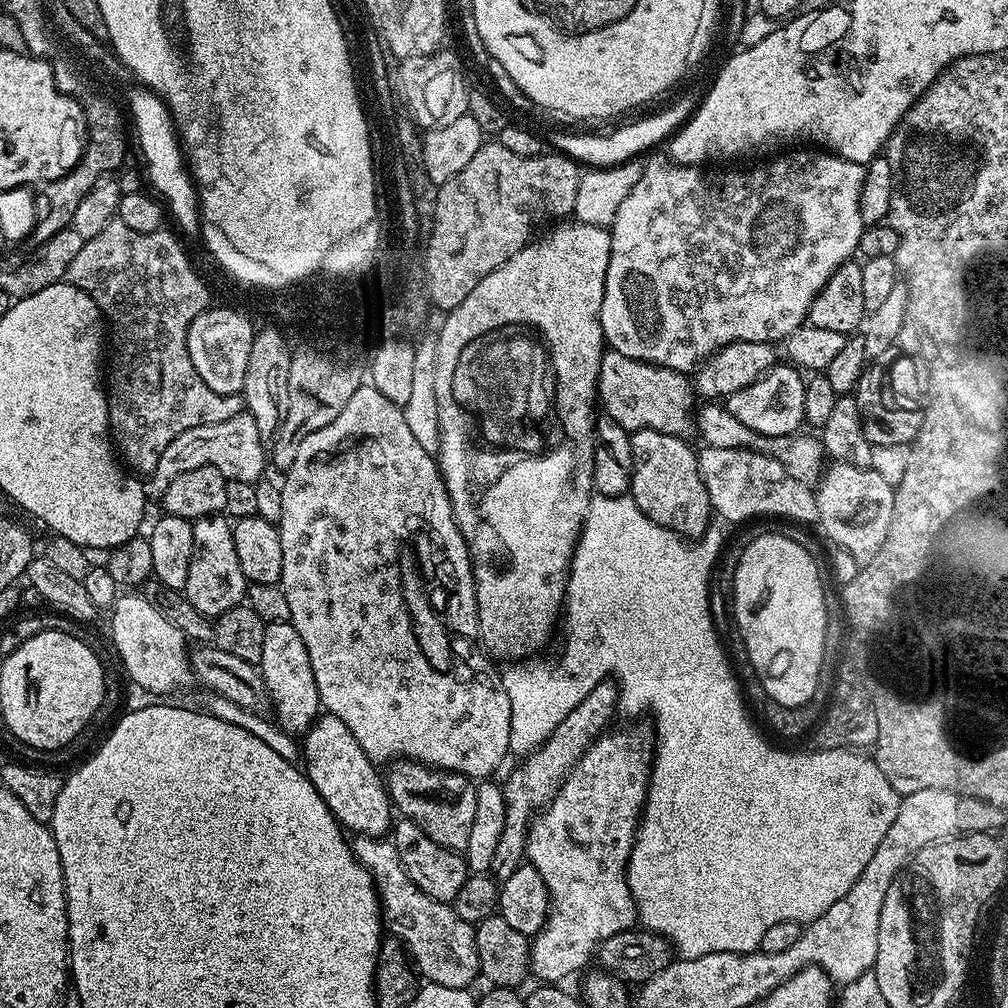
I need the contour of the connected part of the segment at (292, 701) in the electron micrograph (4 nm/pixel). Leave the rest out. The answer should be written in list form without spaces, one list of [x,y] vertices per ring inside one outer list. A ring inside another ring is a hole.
[[[290,622],[270,624],[264,629],[260,677],[268,691],[270,708],[276,724],[291,734],[303,734],[321,715],[322,705],[318,694],[318,682],[314,682],[314,670],[310,670],[310,654],[306,654],[306,642],[294,630]]]

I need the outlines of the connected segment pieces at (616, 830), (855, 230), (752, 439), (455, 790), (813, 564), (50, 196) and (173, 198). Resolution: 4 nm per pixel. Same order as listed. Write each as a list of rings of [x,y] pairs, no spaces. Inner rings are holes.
[[[613,730],[605,731],[592,741],[591,746],[584,751],[580,760],[569,770],[568,777],[564,780],[564,785],[560,787],[556,797],[554,797],[539,815],[533,819],[532,823],[528,825],[528,841],[524,847],[526,860],[527,863],[534,866],[534,870],[538,870],[538,874],[542,878],[542,882],[548,891],[548,918],[545,920],[543,928],[536,933],[529,945],[529,967],[534,976],[537,975],[542,979],[539,981],[548,984],[560,982],[560,979],[584,967],[588,960],[591,961],[592,955],[595,953],[599,944],[606,938],[610,938],[610,934],[627,932],[638,920],[636,914],[636,899],[630,894],[626,869],[628,859],[632,853],[632,843],[636,840],[636,827],[640,825],[640,814],[644,810],[644,800],[648,797],[648,777],[654,755],[654,744],[649,737],[647,740],[640,732],[612,731]]]
[[[827,150],[808,151],[812,152],[788,152],[785,156],[776,156],[753,168],[732,166],[729,167],[732,168],[729,172],[711,172],[711,167],[708,166],[678,164],[668,158],[652,160],[648,165],[645,163],[634,190],[630,190],[630,194],[622,198],[618,214],[614,214],[614,222],[610,226],[610,262],[604,279],[604,297],[600,311],[600,325],[607,347],[628,358],[688,374],[727,344],[739,340],[780,342],[795,328],[801,327],[807,321],[810,306],[822,286],[826,286],[833,274],[857,255],[866,227],[862,222],[860,209],[865,165],[850,162]]]
[[[708,402],[703,405],[705,408],[695,413],[694,428],[700,431],[703,443],[710,448],[752,448],[756,452],[765,452],[768,456],[782,462],[785,470],[794,478],[798,478],[809,486],[819,481],[826,467],[826,453],[823,444],[815,435],[804,436],[805,434],[793,434],[791,436],[763,436],[750,426],[742,426],[734,414],[730,414],[727,407],[720,402]]]
[[[397,761],[389,770],[389,774],[386,774],[386,787],[393,807],[405,819],[415,822],[434,842],[454,852],[463,853],[475,819],[475,783],[459,772],[429,768],[416,761]]]
[[[764,536],[764,540],[756,540],[752,548],[738,562],[736,576],[737,618],[734,627],[743,640],[746,654],[753,664],[766,694],[786,707],[798,707],[814,698],[818,686],[819,671],[822,667],[823,654],[820,652],[820,640],[829,640],[830,632],[824,628],[827,622],[826,604],[820,604],[821,565],[817,557],[811,556],[796,541],[790,538],[780,540],[777,536]]]
[[[108,96],[102,100],[92,100],[92,104],[84,107],[84,120],[88,123],[88,139],[84,145],[84,153],[80,155],[80,161],[69,172],[53,179],[56,181],[49,186],[48,193],[44,196],[48,205],[45,208],[43,205],[39,209],[36,225],[26,239],[28,244],[32,243],[32,246],[45,244],[50,238],[54,238],[54,234],[69,227],[74,218],[74,210],[78,210],[78,202],[82,202],[82,198],[90,194],[90,190],[97,182],[115,173],[124,164],[122,162],[124,155],[128,152],[130,128],[126,123],[125,113],[123,111],[120,113],[119,106],[113,104]],[[124,120],[126,125],[124,125]]]
[[[136,84],[128,94],[128,114],[132,123],[134,136],[138,138],[140,150],[146,160],[146,174],[154,189],[164,200],[177,224],[190,236],[201,233],[202,217],[200,215],[199,193],[191,178],[183,149],[167,104],[156,92],[144,85]]]

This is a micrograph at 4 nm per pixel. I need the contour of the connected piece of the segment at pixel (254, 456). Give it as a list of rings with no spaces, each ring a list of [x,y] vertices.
[[[242,410],[234,418],[226,418],[226,422],[194,426],[194,430],[178,434],[178,438],[162,450],[162,458],[158,458],[158,466],[150,473],[150,480],[156,494],[162,494],[178,474],[186,474],[186,470],[195,470],[197,466],[214,466],[227,481],[256,484],[265,475],[264,464],[266,468],[266,443],[258,434],[254,417]]]

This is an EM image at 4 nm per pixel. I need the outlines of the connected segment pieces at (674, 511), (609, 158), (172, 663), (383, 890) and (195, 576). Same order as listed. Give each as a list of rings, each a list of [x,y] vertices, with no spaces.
[[[638,429],[631,433],[632,441],[632,486],[630,499],[658,526],[677,532],[682,538],[699,538],[714,520],[710,494],[706,494],[706,482],[702,482],[700,461],[697,453],[687,444],[687,439],[671,436],[660,430]]]
[[[676,100],[669,108],[656,112],[653,116],[644,116],[641,120],[632,120],[613,132],[556,132],[552,136],[552,144],[557,153],[569,160],[579,162],[592,168],[615,168],[618,164],[635,161],[636,156],[651,150],[655,144],[663,145],[683,125],[684,121],[696,111],[697,101]]]
[[[124,594],[110,609],[112,616],[111,647],[115,655],[120,655],[128,676],[140,688],[148,692],[164,692],[167,688],[180,688],[193,683],[190,667],[190,644],[185,640],[182,630],[172,625],[167,618],[148,601],[143,594]]]
[[[356,836],[351,841],[351,846],[356,861],[368,871],[376,884],[383,927],[404,943],[419,975],[429,983],[450,989],[471,987],[474,978],[479,977],[480,970],[475,927],[463,921],[451,903],[435,900],[416,891],[391,839]]]
[[[224,514],[204,516],[192,525],[194,530],[194,554],[190,554],[190,574],[186,574],[184,597],[203,616],[215,618],[241,603],[246,596],[246,581],[242,566],[238,566],[238,554],[234,554],[234,534],[229,517]]]

